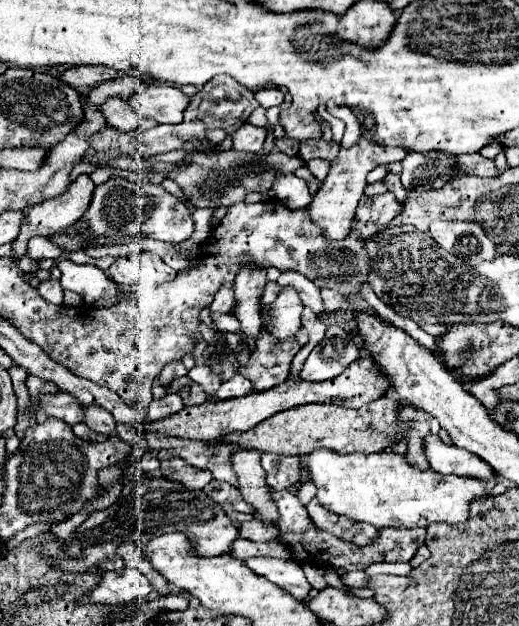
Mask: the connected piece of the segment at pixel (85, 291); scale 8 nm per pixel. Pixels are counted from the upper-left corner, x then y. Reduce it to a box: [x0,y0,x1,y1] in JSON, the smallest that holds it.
[58,260,120,306]

